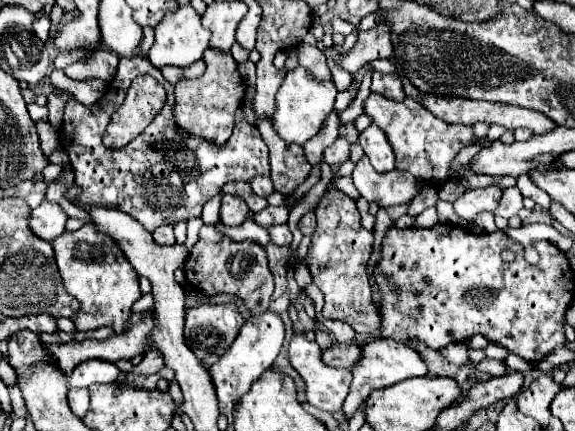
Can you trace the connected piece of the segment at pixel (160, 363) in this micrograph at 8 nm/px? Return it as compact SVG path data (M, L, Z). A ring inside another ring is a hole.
M148 349L144 353L144 359L132 369L132 373L138 375L154 375L164 367L164 355L158 349Z

